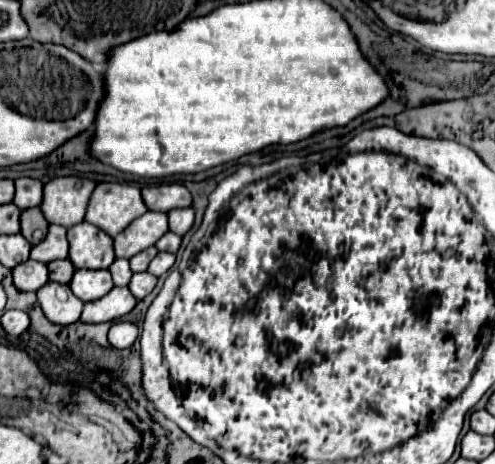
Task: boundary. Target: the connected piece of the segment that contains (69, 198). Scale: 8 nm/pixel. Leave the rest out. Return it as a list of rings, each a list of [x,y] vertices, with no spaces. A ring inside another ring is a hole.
[[[55,178],[45,184],[41,210],[49,224],[75,226],[85,220],[87,202],[95,190],[97,182],[89,178]]]

